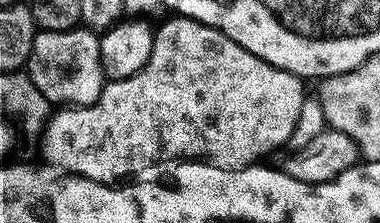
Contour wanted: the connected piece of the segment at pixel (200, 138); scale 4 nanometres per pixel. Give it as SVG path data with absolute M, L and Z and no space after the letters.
M169 17L165 24L156 28L153 37L153 48L151 57L139 73L135 73L129 79L114 79L106 82L105 88L101 90L101 96L91 105L86 107L62 106L54 110L49 116L45 130L41 132L39 145L41 145L41 155L46 159L50 168L66 175L78 175L84 179L90 179L96 183L108 183L110 185L120 184L128 175L137 175L144 167L149 167L152 163L161 163L164 159L172 161L204 161L213 163L216 167L222 167L228 171L237 171L241 167L251 167L260 164L272 150L284 148L292 140L295 121L299 121L299 109L303 109L303 101L307 97L305 91L306 84L298 77L255 57L243 45L231 41L219 29L203 25L194 19L184 17Z

